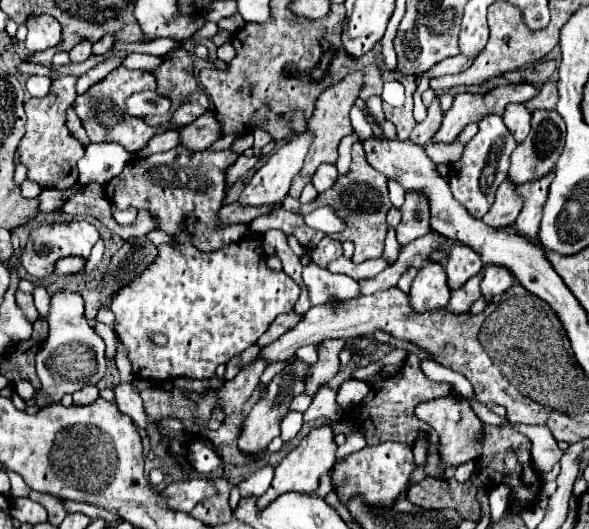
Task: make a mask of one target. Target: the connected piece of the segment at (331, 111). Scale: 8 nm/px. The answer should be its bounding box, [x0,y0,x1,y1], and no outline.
[300,72,364,176]

